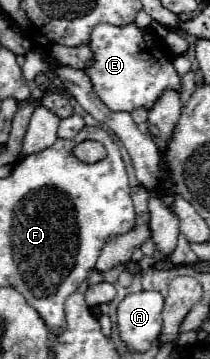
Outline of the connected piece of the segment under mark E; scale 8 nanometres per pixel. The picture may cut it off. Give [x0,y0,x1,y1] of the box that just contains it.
[85,22,181,112]

